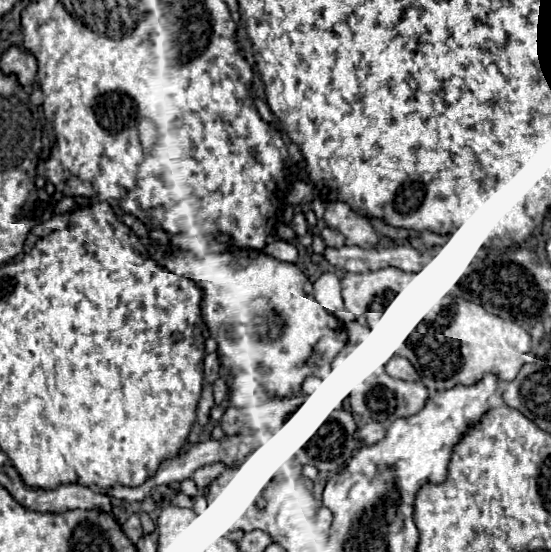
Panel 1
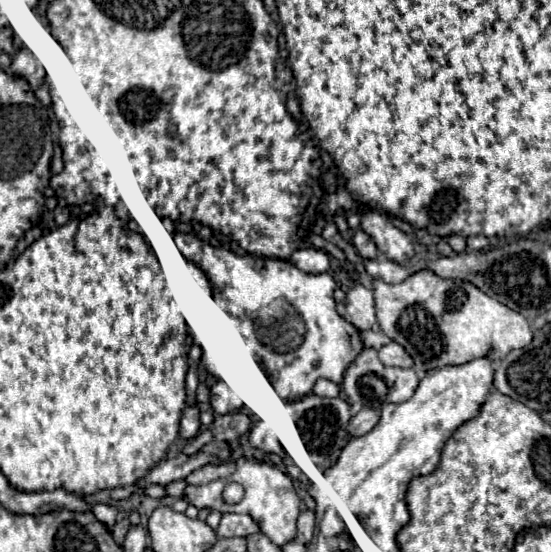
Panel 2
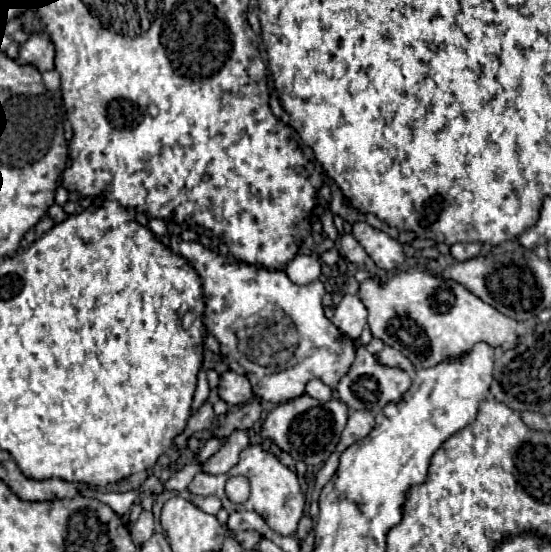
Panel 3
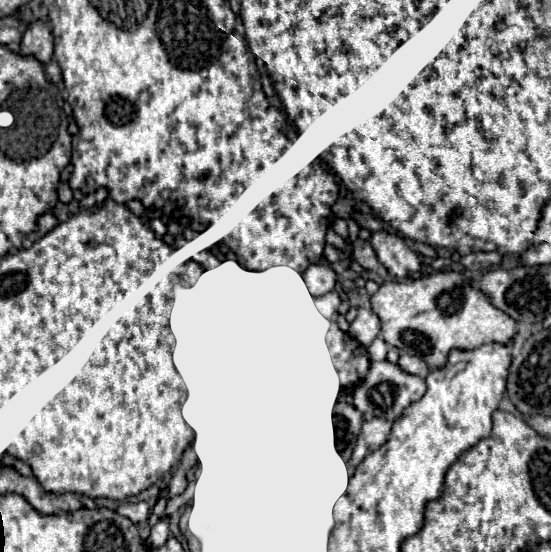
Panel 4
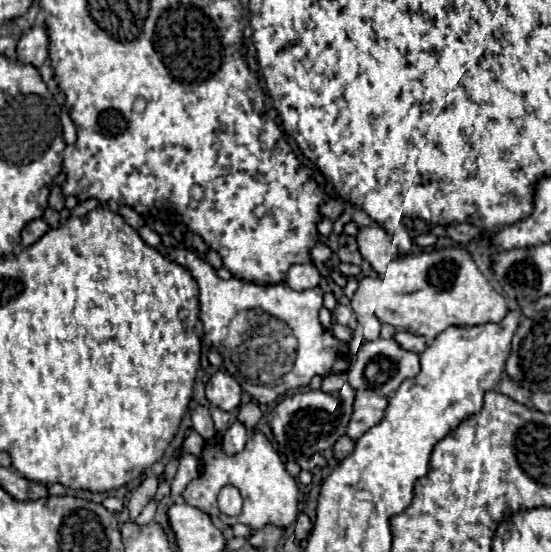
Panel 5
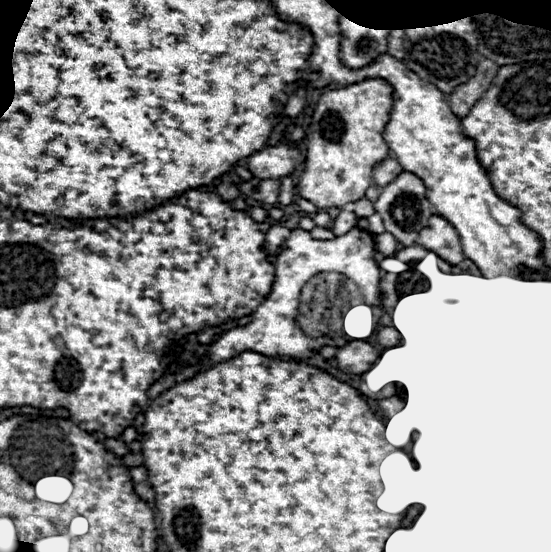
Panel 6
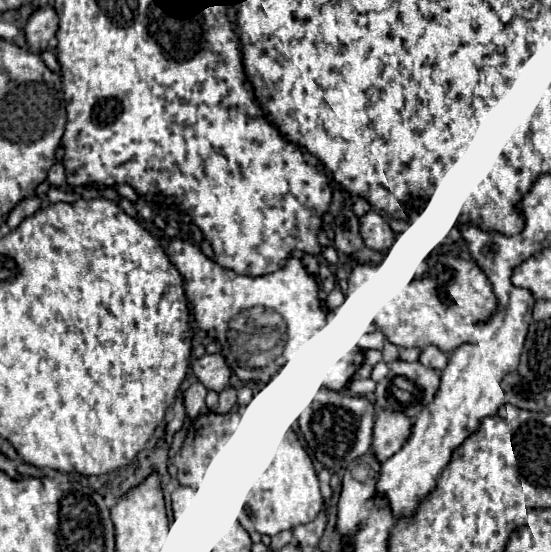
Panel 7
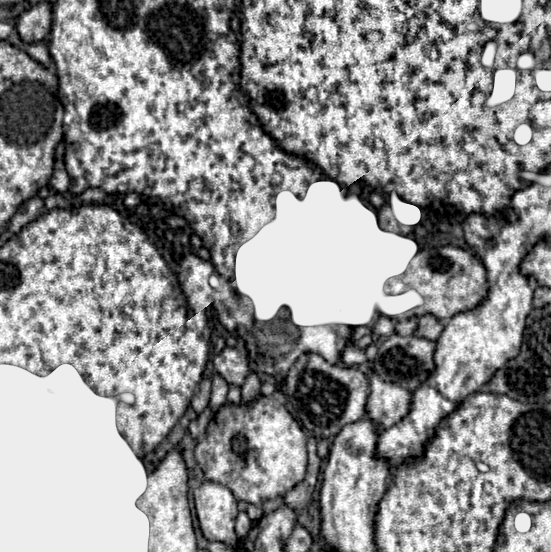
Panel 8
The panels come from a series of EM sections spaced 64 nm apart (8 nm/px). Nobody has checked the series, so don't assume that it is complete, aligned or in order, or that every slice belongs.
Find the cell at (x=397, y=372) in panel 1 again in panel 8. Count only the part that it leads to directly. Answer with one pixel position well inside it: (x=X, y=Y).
(x=428, y=326)

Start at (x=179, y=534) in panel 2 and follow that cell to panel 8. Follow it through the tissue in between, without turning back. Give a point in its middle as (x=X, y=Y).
(x=216, y=505)

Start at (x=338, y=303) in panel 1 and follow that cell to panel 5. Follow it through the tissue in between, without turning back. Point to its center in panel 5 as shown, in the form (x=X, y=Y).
(x=344, y=316)

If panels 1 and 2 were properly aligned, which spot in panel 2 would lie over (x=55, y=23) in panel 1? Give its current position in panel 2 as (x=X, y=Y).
(x=83, y=21)

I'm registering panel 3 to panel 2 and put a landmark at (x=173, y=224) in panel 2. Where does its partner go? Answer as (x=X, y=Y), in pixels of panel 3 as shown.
(x=167, y=228)

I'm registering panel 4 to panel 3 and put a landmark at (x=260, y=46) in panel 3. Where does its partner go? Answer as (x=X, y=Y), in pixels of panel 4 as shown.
(x=241, y=28)

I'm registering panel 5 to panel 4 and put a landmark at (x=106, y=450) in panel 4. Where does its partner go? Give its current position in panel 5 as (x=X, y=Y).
(x=86, y=446)

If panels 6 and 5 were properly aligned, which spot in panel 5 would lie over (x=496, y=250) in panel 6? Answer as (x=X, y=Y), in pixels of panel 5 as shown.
(x=378, y=465)

